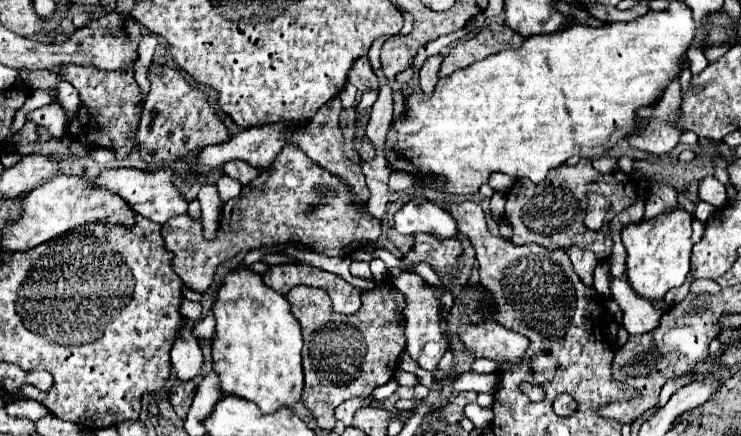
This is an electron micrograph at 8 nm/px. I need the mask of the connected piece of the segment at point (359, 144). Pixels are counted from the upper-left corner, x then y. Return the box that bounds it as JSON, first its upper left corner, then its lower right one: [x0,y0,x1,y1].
[355,138,375,160]

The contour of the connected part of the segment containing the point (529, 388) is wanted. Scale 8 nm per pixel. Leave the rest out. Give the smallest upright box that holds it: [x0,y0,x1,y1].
[521,382,545,402]

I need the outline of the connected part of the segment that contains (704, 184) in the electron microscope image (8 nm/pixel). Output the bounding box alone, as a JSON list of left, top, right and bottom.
[699,176,725,208]

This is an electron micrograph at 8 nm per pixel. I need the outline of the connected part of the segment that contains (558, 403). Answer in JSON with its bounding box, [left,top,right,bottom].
[553,394,577,416]

